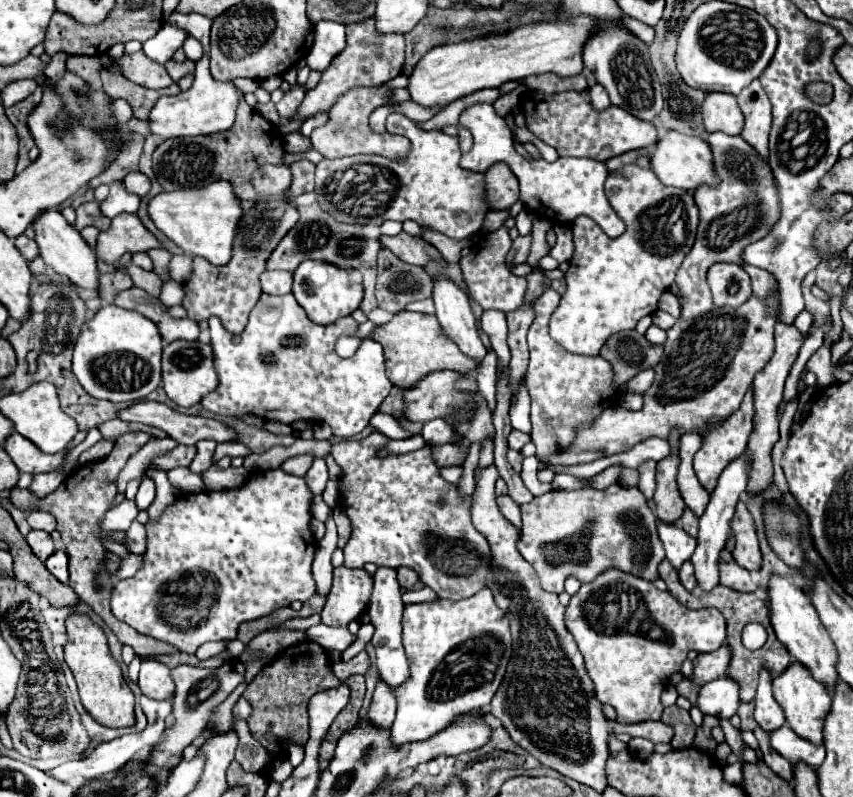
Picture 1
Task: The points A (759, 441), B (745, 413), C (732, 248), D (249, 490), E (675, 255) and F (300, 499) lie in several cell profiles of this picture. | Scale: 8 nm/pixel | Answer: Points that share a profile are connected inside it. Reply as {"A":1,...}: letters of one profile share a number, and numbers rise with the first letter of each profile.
{"A":1,"B":2,"C":3,"D":4,"E":5,"F":4}

